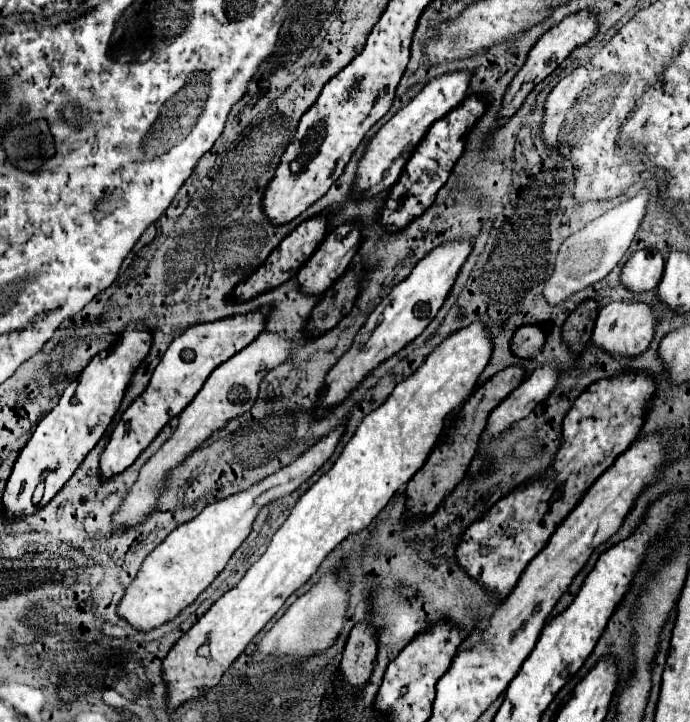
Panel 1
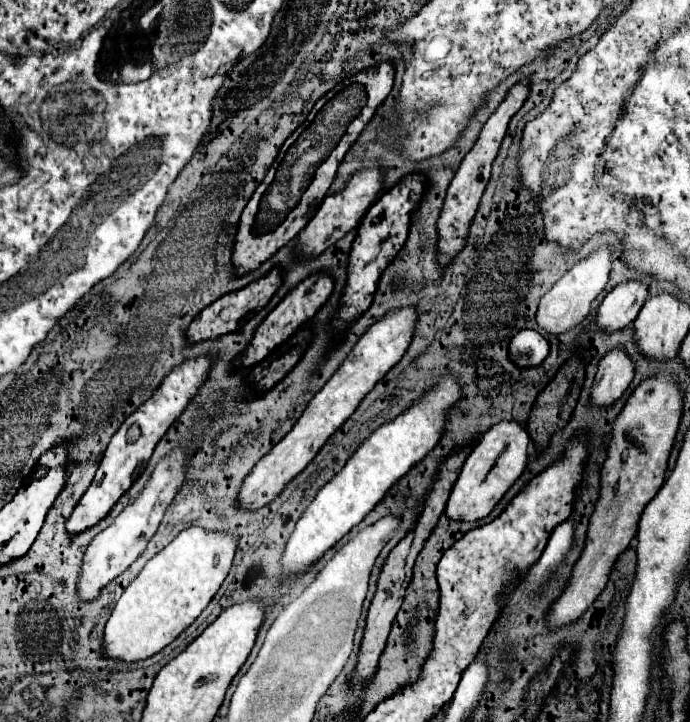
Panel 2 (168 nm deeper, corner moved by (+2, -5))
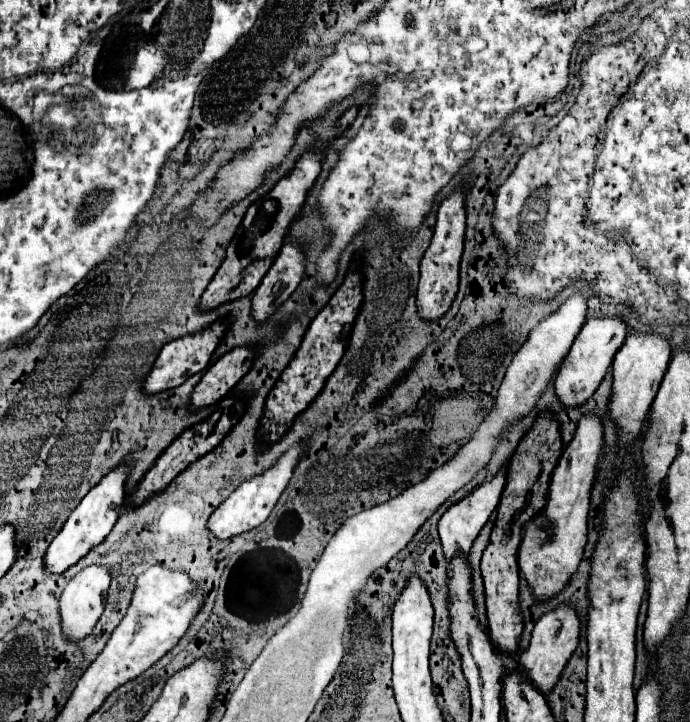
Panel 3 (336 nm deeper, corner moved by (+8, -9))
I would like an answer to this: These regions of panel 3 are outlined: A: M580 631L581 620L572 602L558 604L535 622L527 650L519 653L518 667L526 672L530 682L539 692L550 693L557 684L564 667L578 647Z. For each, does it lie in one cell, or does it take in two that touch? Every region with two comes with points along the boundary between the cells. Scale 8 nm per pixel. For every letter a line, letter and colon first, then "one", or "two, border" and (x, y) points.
A: one

